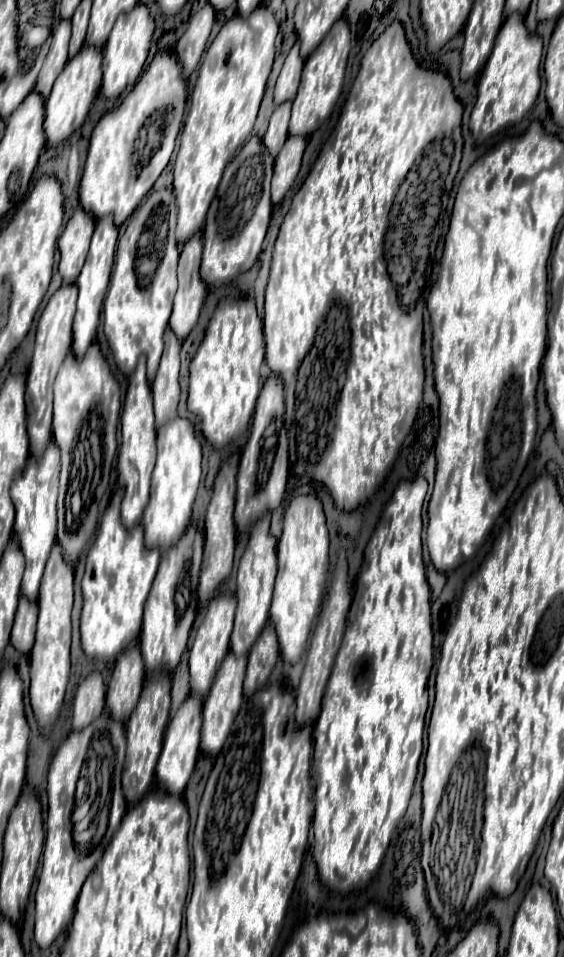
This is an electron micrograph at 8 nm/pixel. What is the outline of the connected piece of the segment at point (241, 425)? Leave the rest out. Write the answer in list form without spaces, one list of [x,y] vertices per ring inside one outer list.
[[[226,297],[218,303],[212,313],[212,319],[206,327],[204,341],[200,343],[192,363],[190,363],[190,387],[188,387],[188,409],[200,417],[200,427],[204,437],[214,447],[224,447],[234,437],[242,435],[252,419],[258,391],[262,387],[260,365],[264,361],[264,335],[262,335],[262,319],[258,317],[254,299],[248,297]]]

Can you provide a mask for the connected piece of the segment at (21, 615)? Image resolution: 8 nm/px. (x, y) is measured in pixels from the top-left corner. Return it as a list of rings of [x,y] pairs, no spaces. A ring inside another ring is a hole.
[[[20,597],[18,609],[16,609],[16,617],[14,617],[12,635],[10,635],[10,643],[18,651],[28,655],[30,649],[32,649],[34,633],[36,633],[36,603]]]

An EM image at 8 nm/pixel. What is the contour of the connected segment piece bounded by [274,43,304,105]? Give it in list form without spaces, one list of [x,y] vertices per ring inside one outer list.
[[[294,43],[294,47],[290,49],[290,53],[288,53],[284,65],[282,65],[278,81],[276,81],[276,93],[274,93],[276,105],[280,105],[280,101],[292,99],[296,95],[302,67],[304,67],[304,59],[298,53],[298,43]]]

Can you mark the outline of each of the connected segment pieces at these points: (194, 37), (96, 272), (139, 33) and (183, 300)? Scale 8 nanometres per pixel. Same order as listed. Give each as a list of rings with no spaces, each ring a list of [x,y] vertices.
[[[208,3],[202,9],[198,9],[194,15],[190,15],[188,27],[176,43],[176,55],[182,61],[184,77],[188,77],[194,71],[194,67],[200,63],[200,57],[206,49],[214,25],[214,13],[216,13],[214,7]]]
[[[106,215],[96,221],[96,229],[92,235],[90,251],[86,257],[86,263],[82,267],[80,277],[76,279],[78,287],[78,303],[76,303],[76,315],[74,315],[74,341],[72,341],[72,351],[76,357],[82,357],[88,349],[88,345],[96,337],[96,327],[98,327],[98,317],[102,309],[102,301],[108,289],[108,279],[114,263],[114,253],[116,253],[116,237],[118,237],[118,227],[112,221],[112,215]]]
[[[138,3],[130,13],[124,13],[118,17],[106,47],[104,47],[104,61],[102,61],[102,93],[106,97],[118,97],[124,91],[130,91],[136,79],[142,73],[142,67],[146,63],[150,43],[152,43],[152,33],[154,33],[154,19],[144,3]]]
[[[192,235],[180,253],[178,265],[178,291],[174,297],[174,309],[170,317],[170,327],[176,337],[186,339],[198,321],[200,307],[206,297],[206,285],[200,277],[200,257],[202,257],[202,237]]]

